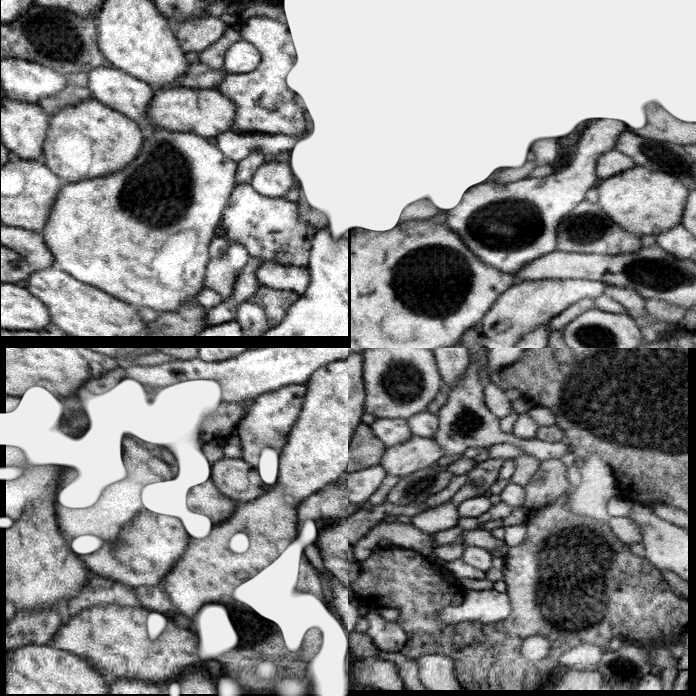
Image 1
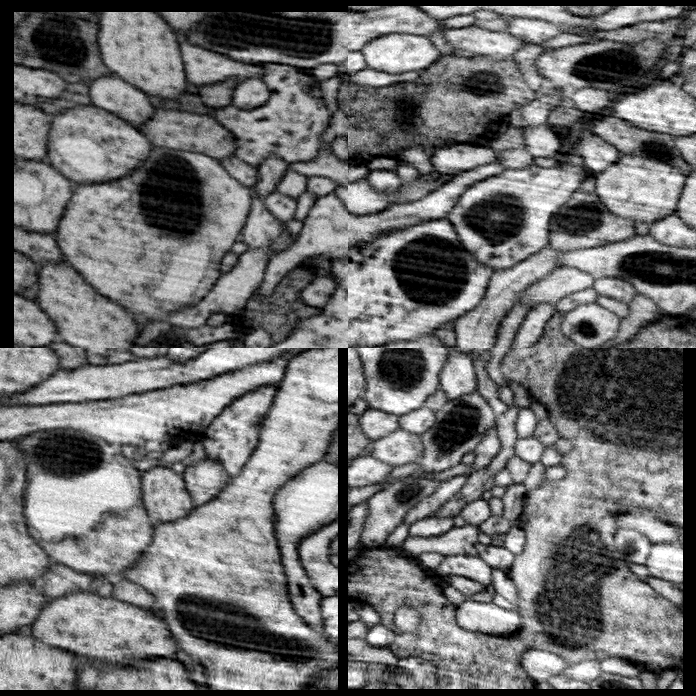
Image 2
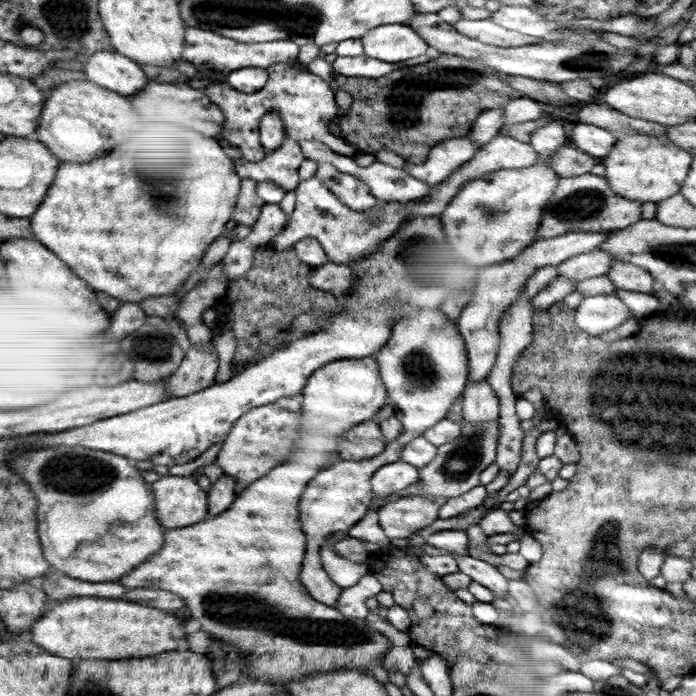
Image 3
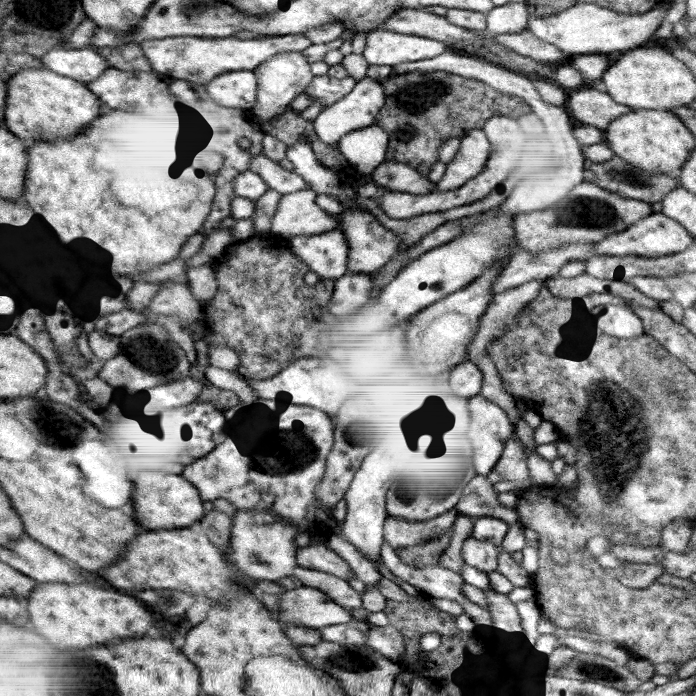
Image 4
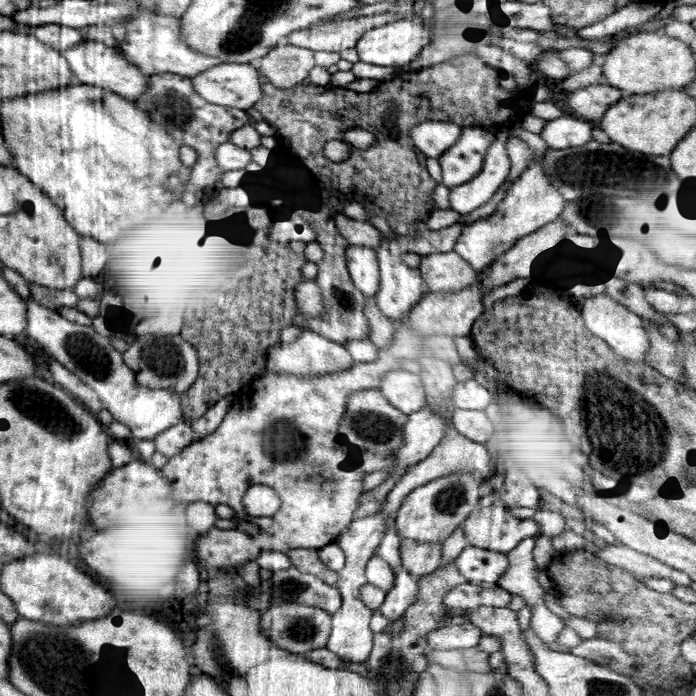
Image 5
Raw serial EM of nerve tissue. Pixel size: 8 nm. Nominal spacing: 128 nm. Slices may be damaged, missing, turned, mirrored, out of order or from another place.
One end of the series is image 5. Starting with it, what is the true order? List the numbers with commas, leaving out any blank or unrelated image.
5, 4, 3, 2, 1

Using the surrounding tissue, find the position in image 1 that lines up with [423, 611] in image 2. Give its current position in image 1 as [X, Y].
[429, 607]

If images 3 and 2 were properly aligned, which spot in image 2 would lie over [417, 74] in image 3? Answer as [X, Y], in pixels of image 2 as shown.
[420, 83]

